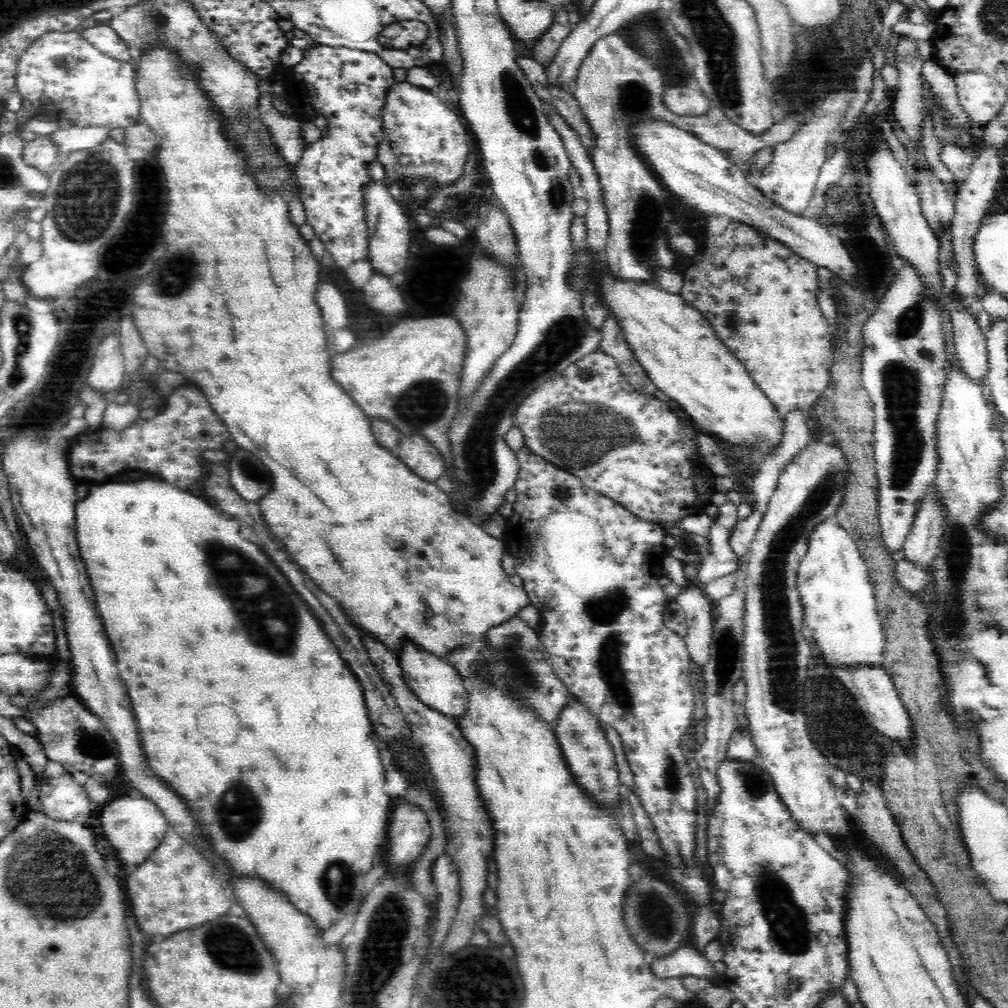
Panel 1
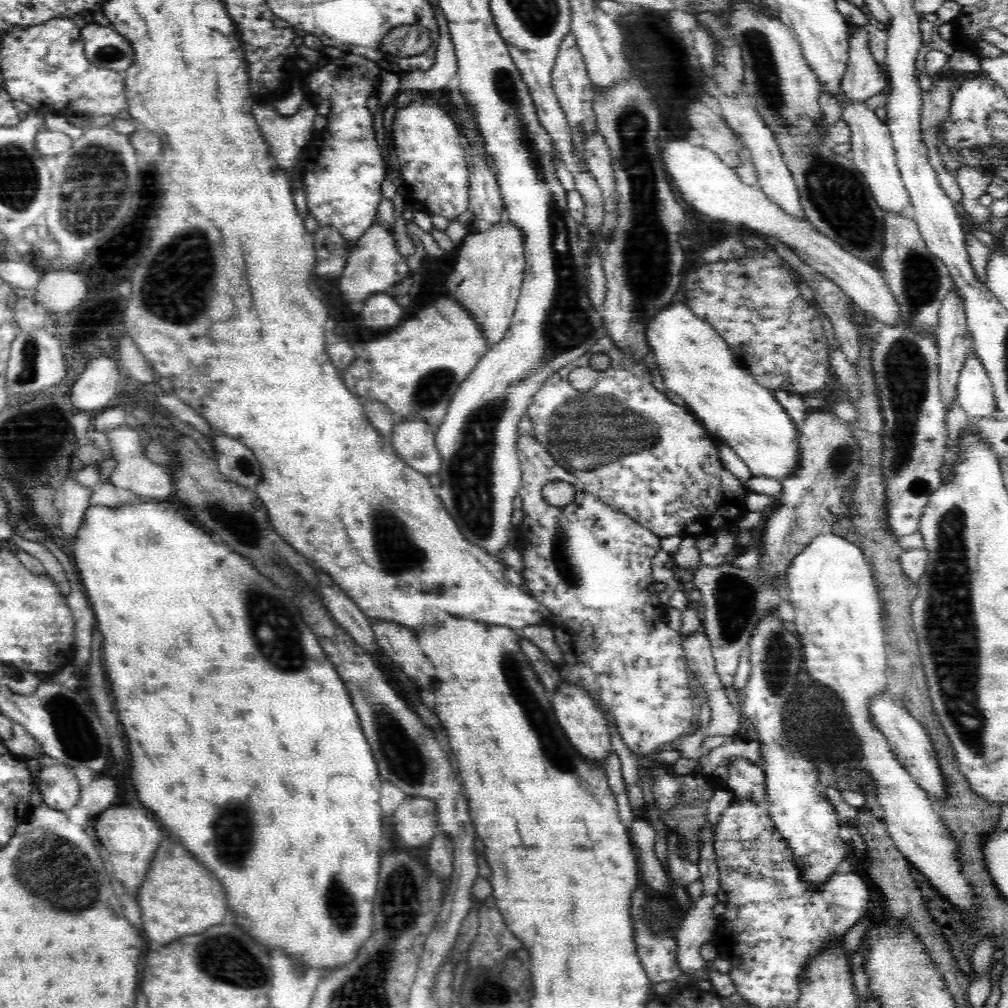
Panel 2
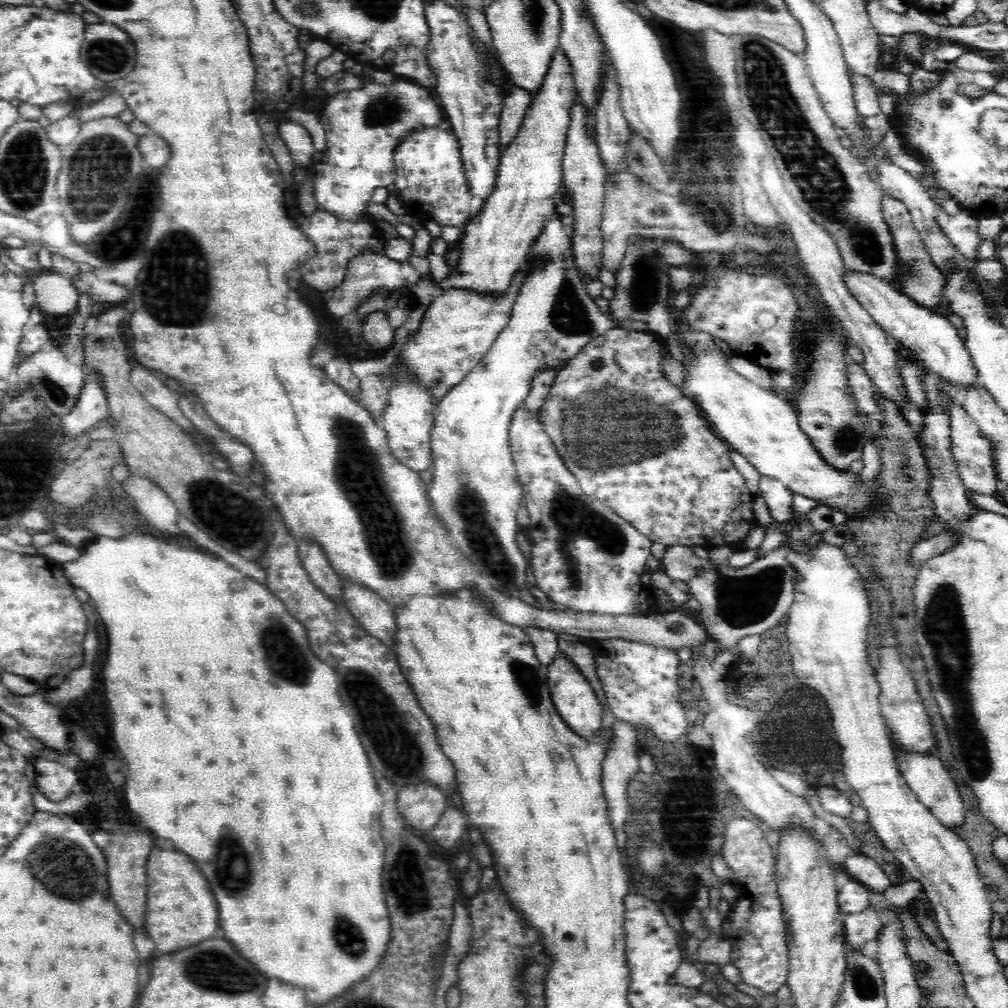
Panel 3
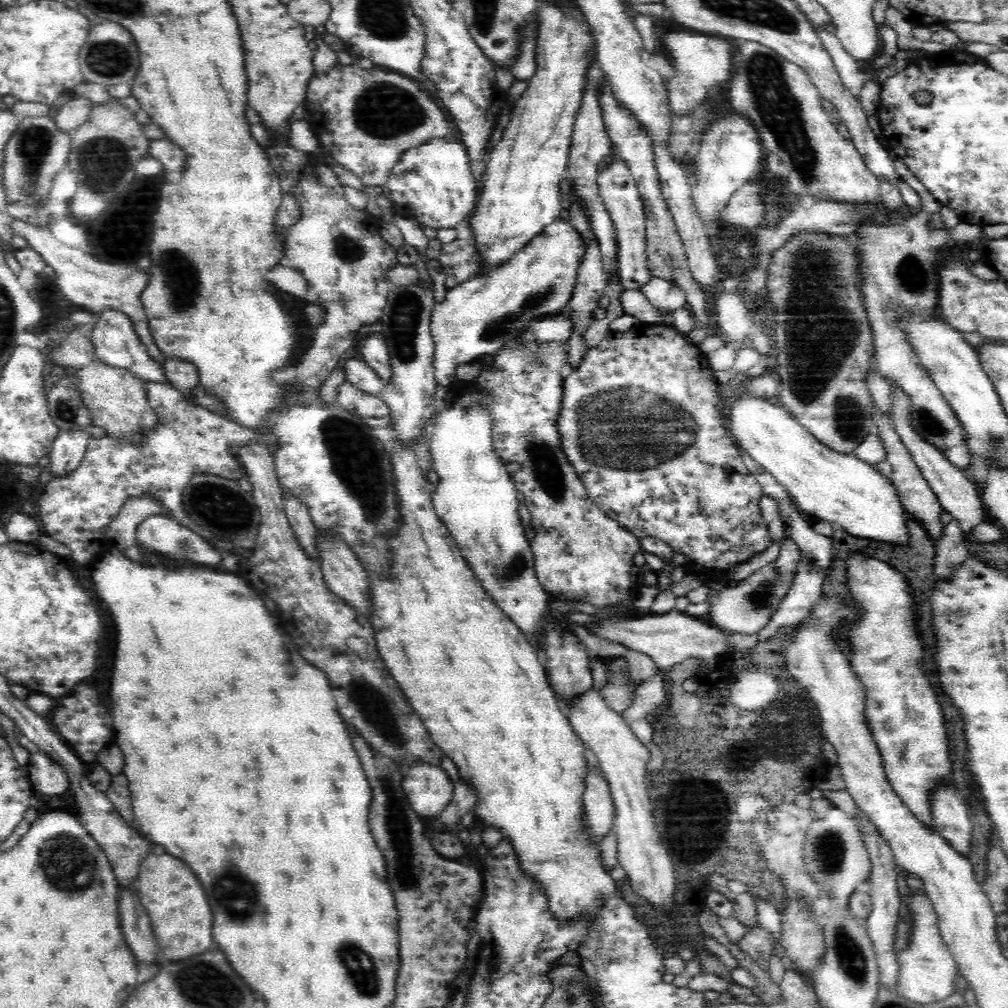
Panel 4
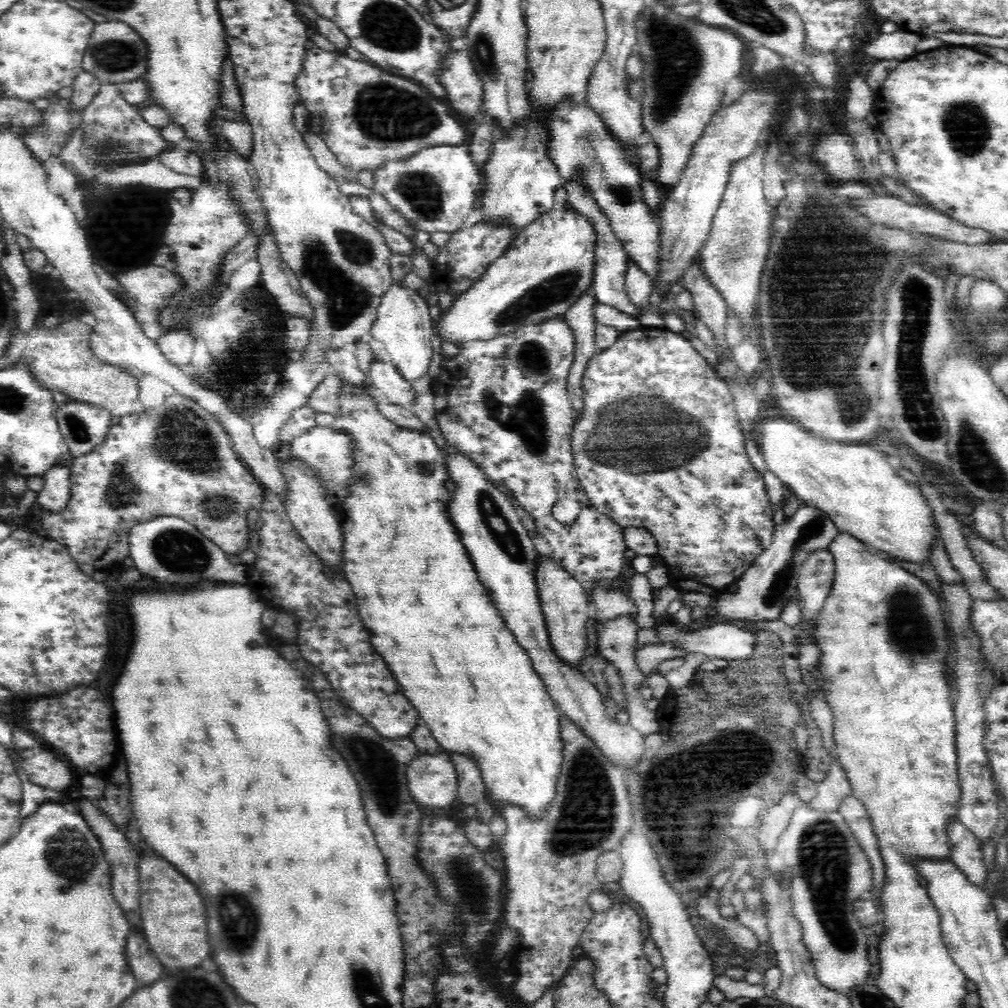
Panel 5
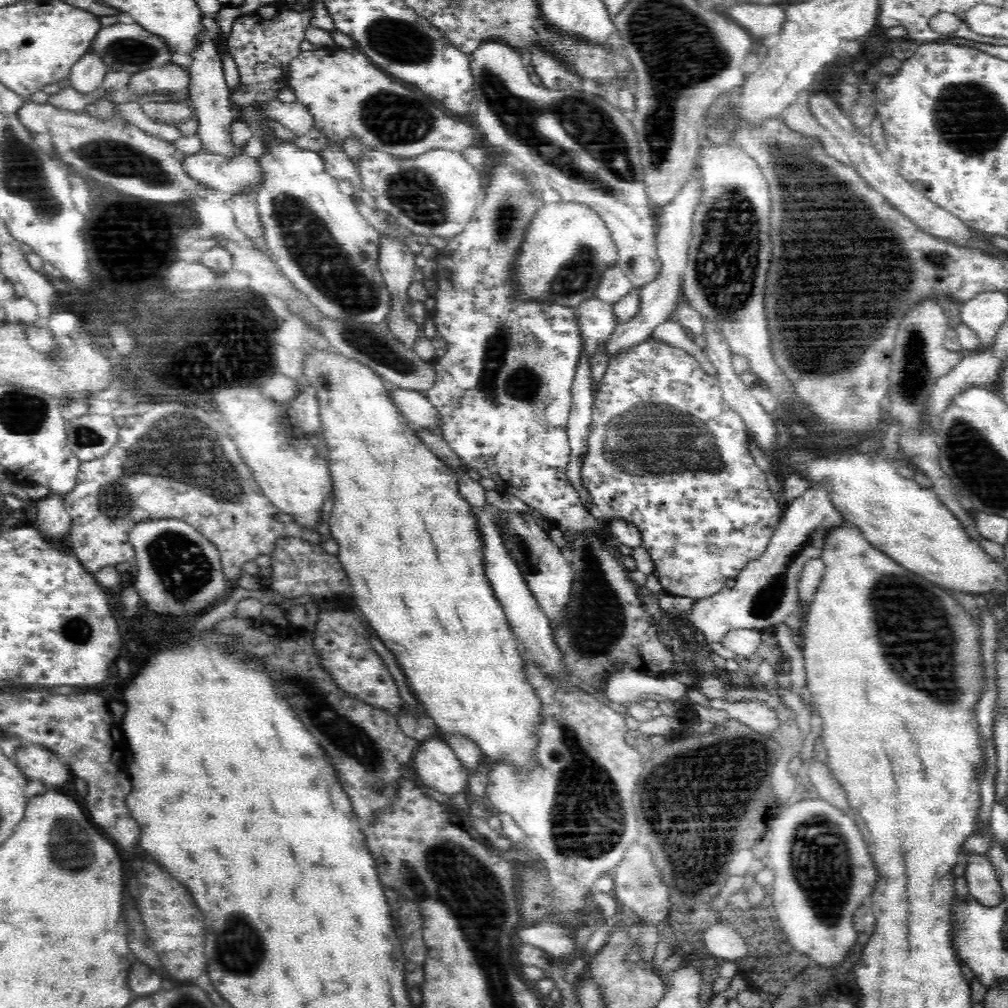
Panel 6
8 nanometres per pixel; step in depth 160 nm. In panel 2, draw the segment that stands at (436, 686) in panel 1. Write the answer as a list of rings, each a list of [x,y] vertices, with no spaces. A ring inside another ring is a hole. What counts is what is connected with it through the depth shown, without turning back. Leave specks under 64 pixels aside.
[[[372,619],[371,624],[376,641],[386,657],[398,663],[402,672],[408,674],[416,686],[422,690],[430,689],[432,666],[428,666],[428,658],[420,654],[416,636],[408,628],[383,619]]]

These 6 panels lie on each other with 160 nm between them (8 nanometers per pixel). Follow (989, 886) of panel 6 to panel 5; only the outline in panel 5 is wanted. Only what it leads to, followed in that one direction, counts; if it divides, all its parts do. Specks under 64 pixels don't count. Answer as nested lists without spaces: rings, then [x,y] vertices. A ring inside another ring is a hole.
[[[958,818],[947,826],[947,837],[951,845],[950,858],[960,868],[960,872],[964,873],[972,884],[980,888],[987,885],[988,867],[982,858],[980,839]]]

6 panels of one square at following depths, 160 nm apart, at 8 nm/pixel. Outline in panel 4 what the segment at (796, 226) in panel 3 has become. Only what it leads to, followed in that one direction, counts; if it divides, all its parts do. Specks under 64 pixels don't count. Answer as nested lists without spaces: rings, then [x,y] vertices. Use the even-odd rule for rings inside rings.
[[[892,389],[891,395],[891,420],[893,420],[898,436],[902,439],[902,443],[908,449],[918,469],[924,475],[924,479],[936,493],[942,509],[946,513],[950,513],[954,519],[960,521],[962,530],[965,533],[964,539],[966,539],[966,536],[972,532],[971,528],[982,522],[985,517],[983,501],[980,498],[980,494],[978,494],[978,490],[976,490],[974,482],[968,480],[964,470],[958,469],[952,462],[948,461],[948,458],[944,457],[944,453],[940,452],[940,449],[924,441],[921,434],[916,433],[916,430],[912,429],[915,424],[918,424],[918,421],[914,415],[910,415],[909,407],[912,406],[912,401],[908,400],[908,395],[900,392],[900,389]]]

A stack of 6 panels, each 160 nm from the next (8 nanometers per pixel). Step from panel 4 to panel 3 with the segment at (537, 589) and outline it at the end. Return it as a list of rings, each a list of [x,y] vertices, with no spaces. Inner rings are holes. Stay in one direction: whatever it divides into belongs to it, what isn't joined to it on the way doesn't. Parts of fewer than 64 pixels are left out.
[[[556,213],[544,225],[543,232],[529,250],[527,259],[534,262],[539,258],[539,261],[537,265],[530,265],[525,272],[526,276],[515,298],[508,324],[496,337],[485,357],[462,382],[453,386],[444,398],[440,398],[437,403],[439,413],[431,432],[434,479],[428,491],[433,509],[442,518],[458,548],[482,574],[482,580],[488,584],[484,588],[496,589],[496,592],[506,596],[518,596],[522,588],[527,588],[526,558],[520,554],[520,548],[514,540],[518,532],[516,511],[523,500],[523,489],[508,442],[508,426],[512,422],[512,414],[518,406],[523,406],[536,374],[551,370],[560,362],[574,358],[592,338],[617,326],[617,323],[602,313],[594,298],[588,295],[572,253],[571,235],[564,230],[560,216],[561,213]]]

